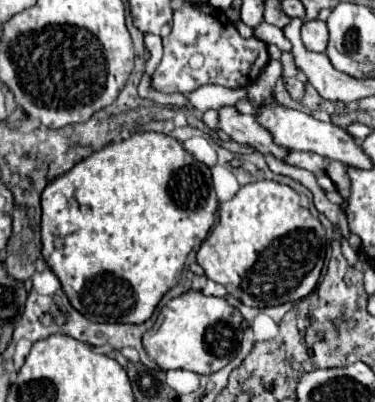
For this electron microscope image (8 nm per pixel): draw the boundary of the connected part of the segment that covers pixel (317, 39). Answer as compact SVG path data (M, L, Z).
M319 19L315 21L309 21L301 27L301 37L303 37L303 43L307 47L307 51L313 51L313 53L323 53L325 51L325 45L327 45L327 25Z

